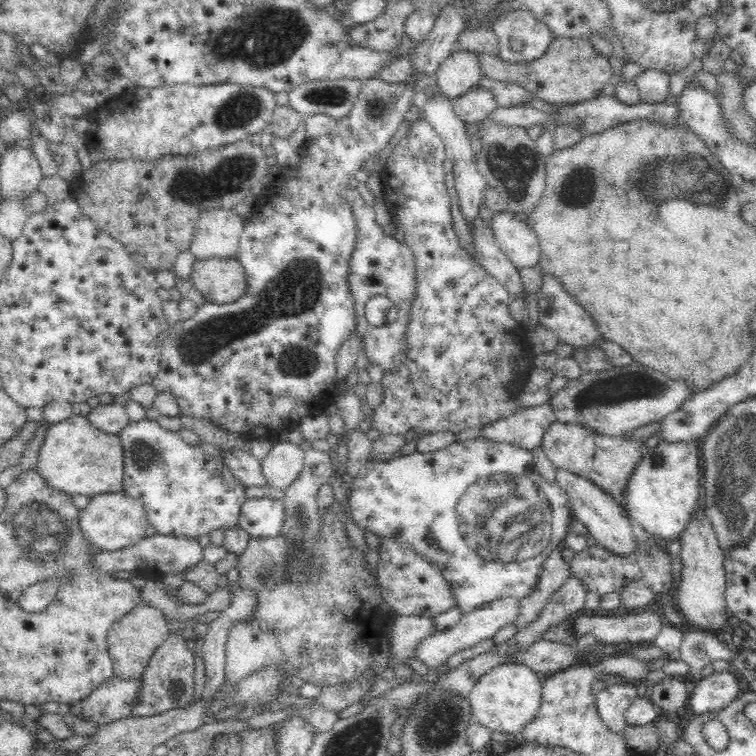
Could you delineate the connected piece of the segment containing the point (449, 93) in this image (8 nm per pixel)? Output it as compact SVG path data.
M464 50L458 51L441 63L436 75L439 90L449 99L458 98L475 88L477 80L484 77L478 67L479 54Z

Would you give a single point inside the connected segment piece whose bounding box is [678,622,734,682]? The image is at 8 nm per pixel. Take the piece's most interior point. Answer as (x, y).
(699, 648)

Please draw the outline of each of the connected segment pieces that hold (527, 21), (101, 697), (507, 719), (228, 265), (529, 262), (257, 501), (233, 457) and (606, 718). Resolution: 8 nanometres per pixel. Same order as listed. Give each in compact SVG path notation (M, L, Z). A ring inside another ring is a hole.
M528 11L509 13L493 25L492 31L496 35L496 39L498 39L498 54L494 56L510 65L526 63L540 58L550 46L550 42L554 40L552 31L548 30L544 22L532 17L532 13L528 13Z
M114 675L82 699L80 714L84 720L100 725L130 717L132 708L140 698L142 677L122 679Z
M502 663L480 676L469 692L469 707L474 722L492 730L518 736L521 728L536 714L541 701L542 678L522 664Z
M235 257L198 260L190 279L206 301L218 304L236 302L248 290L246 272Z
M498 211L491 216L490 225L498 246L518 270L538 266L539 240L526 220L516 217L512 211Z
M249 498L241 507L239 526L251 538L272 538L281 534L285 517L282 501L272 498Z
M230 449L220 451L221 461L228 467L230 473L240 480L246 487L267 486L262 476L260 460L256 459L249 451Z
M610 683L595 696L597 713L602 722L616 734L621 734L627 725L625 710L637 697L636 688L622 683Z

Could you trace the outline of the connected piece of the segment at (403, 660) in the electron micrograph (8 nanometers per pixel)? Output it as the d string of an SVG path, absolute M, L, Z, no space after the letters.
M396 616L389 630L390 656L386 667L396 670L406 666L416 658L418 644L432 633L432 618L428 616Z

